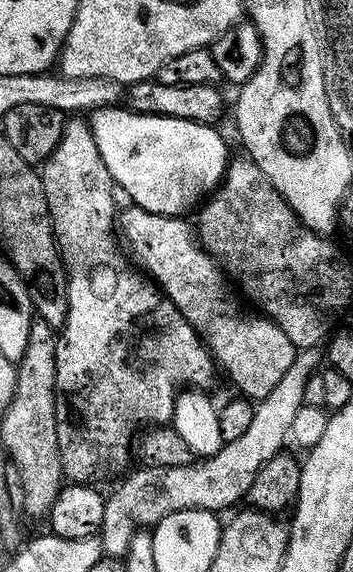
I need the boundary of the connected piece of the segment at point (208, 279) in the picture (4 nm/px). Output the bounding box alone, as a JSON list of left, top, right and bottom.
[119,205,299,400]

